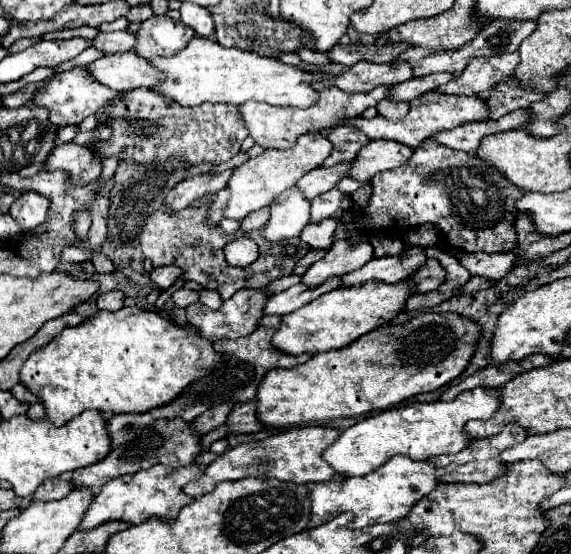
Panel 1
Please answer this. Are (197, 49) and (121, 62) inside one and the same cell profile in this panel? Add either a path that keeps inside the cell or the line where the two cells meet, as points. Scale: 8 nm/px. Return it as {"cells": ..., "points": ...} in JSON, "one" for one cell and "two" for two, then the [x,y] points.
{"cells":"two","points":[[149,60],[151,65],[154,65],[166,75],[166,79],[160,82],[153,90]]}

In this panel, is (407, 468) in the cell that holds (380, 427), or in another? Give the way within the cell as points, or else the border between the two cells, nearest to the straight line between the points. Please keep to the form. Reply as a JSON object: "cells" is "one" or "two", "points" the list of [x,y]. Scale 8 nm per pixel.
{"cells":"two","points":[[346,476],[363,476],[371,471],[375,471],[381,465],[387,464],[394,456],[408,455],[411,459],[417,461],[429,460]]}

